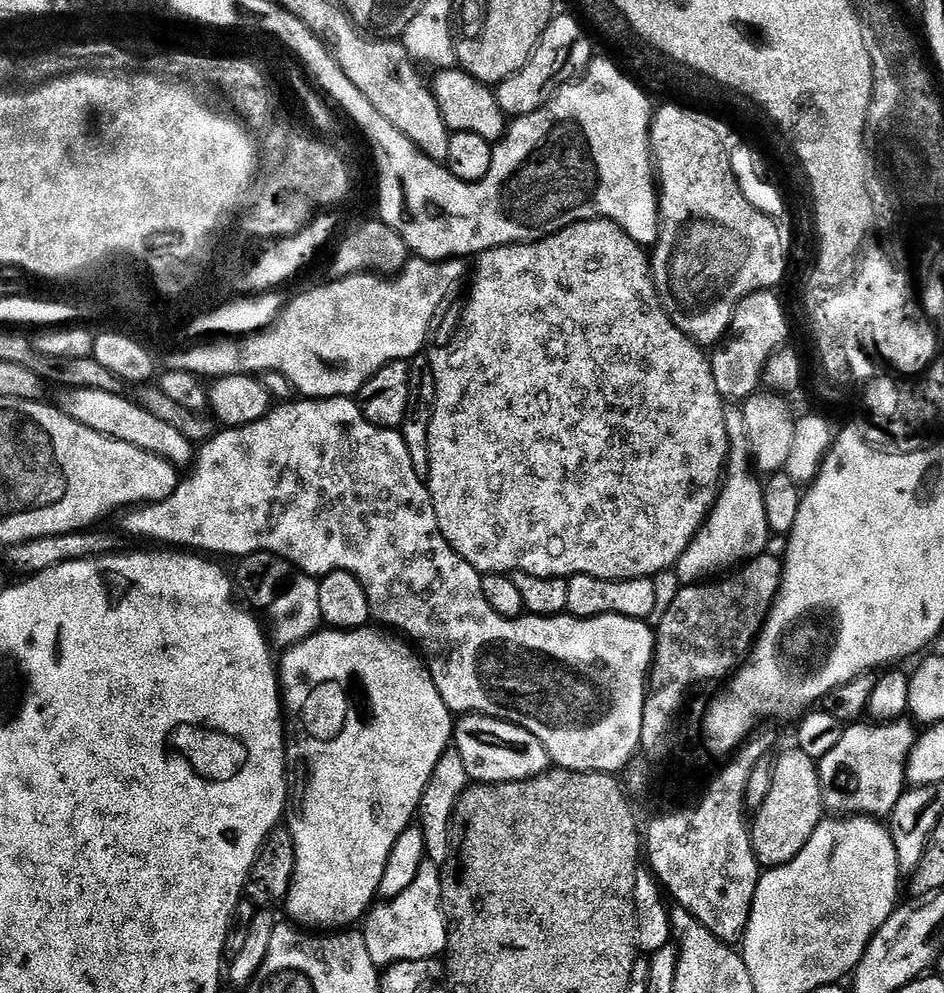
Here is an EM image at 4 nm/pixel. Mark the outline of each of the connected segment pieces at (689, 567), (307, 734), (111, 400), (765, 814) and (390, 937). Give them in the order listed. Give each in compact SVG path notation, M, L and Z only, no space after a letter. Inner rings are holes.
M733 449L728 455L728 466L716 502L704 524L696 532L690 546L683 552L674 571L681 585L701 583L718 570L730 570L747 563L767 551L767 544L772 539L769 523L766 522L766 510L763 487L750 474L752 462L745 450Z
M372 626L356 628L352 632L321 630L303 640L301 644L295 644L294 647L287 649L281 655L284 657L279 657L278 660L282 711L286 717L286 744L291 749L290 760L291 763L292 760L296 763L296 780L300 783L300 793L297 796L295 793L294 807L286 820L287 827L292 829L296 847L296 873L286 897L289 916L287 919L308 930L344 930L355 925L352 923L356 919L357 923L369 911L370 905L377 899L382 874L390 858L390 850L394 850L394 842L398 842L398 834L402 834L402 830L406 830L413 823L420 807L422 794L430 782L430 774L434 774L434 766L438 766L438 758L442 758L442 754L454 740L453 713L448 711L442 694L438 694L438 686L434 686L434 678L430 674L427 663L418 655L417 649L411 643L401 639L399 635L383 636L375 630L380 631Z
M74 388L65 391L64 394L64 401L59 401L58 407L61 412L74 418L74 422L98 434L106 434L110 438L161 456L162 459L175 464L177 469L187 469L193 463L193 444L182 438L182 434L174 426L170 426L170 422L162 422L162 418L154 418L154 414L150 414L150 410L143 408L135 399L127 400L127 395L107 393L106 390L94 388Z
M798 747L780 755L773 763L770 792L751 821L752 849L763 869L788 864L804 848L824 816L817 761Z
M426 862L418 870L414 882L410 882L410 886L402 890L402 894L392 900L377 903L362 920L367 953L374 964L387 966L394 962L439 957L439 952L441 955L448 946L448 924L444 921L441 902L440 868Z

